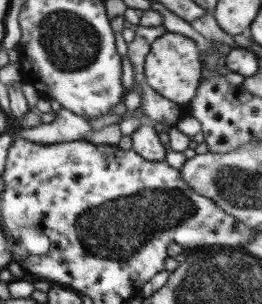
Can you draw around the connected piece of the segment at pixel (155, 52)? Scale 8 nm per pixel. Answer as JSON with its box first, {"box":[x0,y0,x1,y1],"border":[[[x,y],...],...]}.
{"box":[143,32,201,104],"border":[[[166,32],[151,42],[148,54],[143,62],[143,73],[148,86],[151,86],[161,97],[186,104],[195,95],[200,81],[201,61],[196,43],[179,33]]]}

